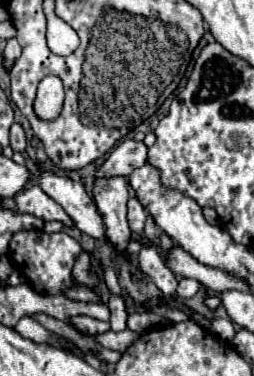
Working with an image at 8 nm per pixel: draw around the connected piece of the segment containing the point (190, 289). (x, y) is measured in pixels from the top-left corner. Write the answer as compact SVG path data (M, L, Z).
M179 279L179 285L177 285L177 297L179 299L189 299L197 293L199 289L199 283L195 279Z

